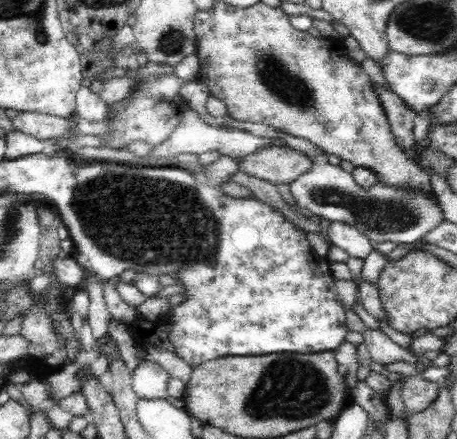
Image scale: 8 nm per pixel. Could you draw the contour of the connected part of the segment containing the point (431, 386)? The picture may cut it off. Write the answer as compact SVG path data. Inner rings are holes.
M407 375L400 382L402 402L410 415L429 407L429 403L437 397L440 387L437 382L426 381L419 375Z

